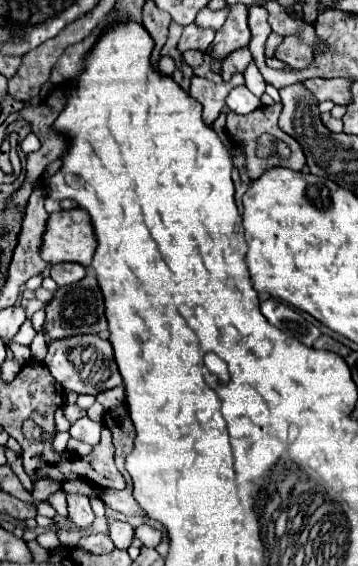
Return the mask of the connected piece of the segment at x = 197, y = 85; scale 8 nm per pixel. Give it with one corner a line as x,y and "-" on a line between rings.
242,73
232,76
228,82
215,83
199,76
193,76
191,80
191,96
201,102
203,106
203,120
207,126
213,126
217,116
221,114
225,106
225,98
231,92
231,88
244,85

